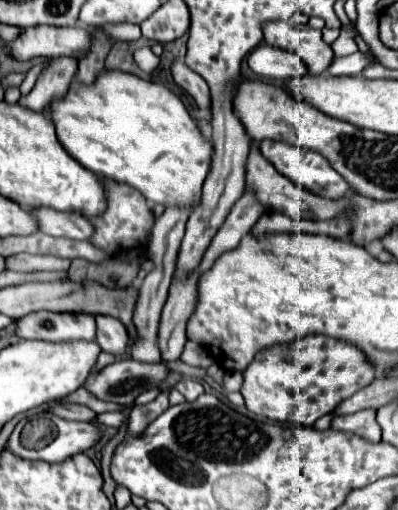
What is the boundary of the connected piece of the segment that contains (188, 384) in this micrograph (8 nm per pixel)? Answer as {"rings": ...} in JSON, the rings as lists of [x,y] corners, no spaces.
{"rings":[[[183,378],[183,380],[179,380],[179,382],[175,384],[175,388],[177,388],[189,402],[203,394],[201,382],[197,382],[197,380],[193,380],[193,378]]]}

